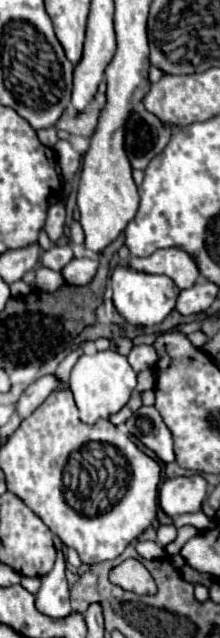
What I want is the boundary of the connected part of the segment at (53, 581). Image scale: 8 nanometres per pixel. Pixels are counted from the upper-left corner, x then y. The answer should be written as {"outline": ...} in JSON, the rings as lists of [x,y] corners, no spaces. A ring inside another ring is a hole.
{"outline":[[[59,552],[59,558],[57,558],[53,570],[41,578],[43,586],[35,594],[35,604],[37,604],[39,612],[43,612],[51,618],[65,618],[71,612],[69,586],[67,586],[65,572],[67,572],[65,556]]]}

